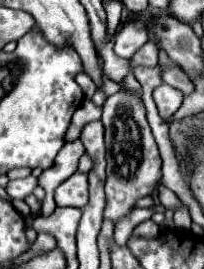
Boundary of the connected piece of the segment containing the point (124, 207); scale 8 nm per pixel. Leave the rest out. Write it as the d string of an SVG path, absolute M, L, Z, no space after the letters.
M119 91L111 95L103 105L101 123L105 127L107 145L107 205L103 215L111 221L117 221L135 207L137 199L151 195L151 191L157 187L161 177L161 157L145 117L145 105L141 95L135 91Z

